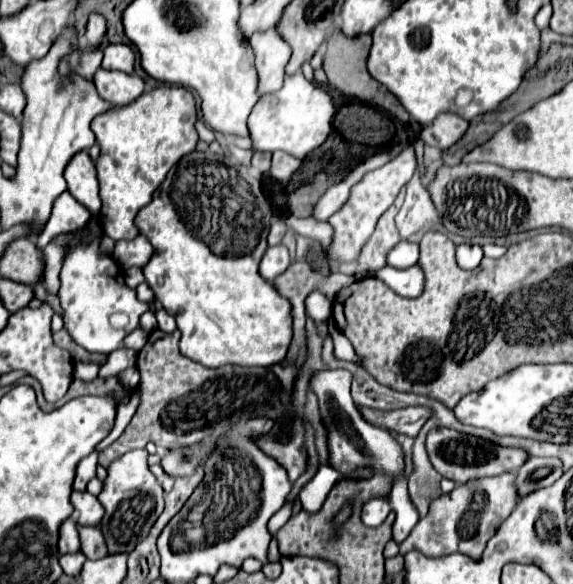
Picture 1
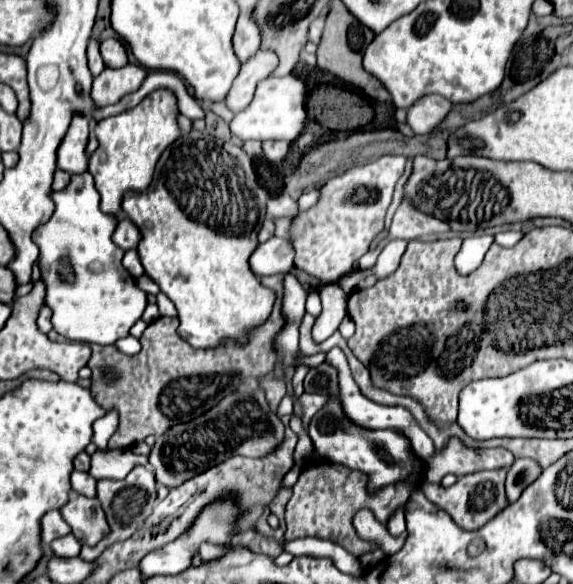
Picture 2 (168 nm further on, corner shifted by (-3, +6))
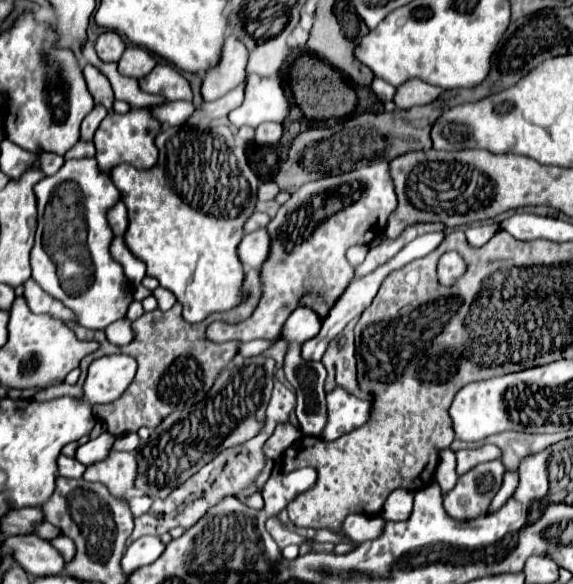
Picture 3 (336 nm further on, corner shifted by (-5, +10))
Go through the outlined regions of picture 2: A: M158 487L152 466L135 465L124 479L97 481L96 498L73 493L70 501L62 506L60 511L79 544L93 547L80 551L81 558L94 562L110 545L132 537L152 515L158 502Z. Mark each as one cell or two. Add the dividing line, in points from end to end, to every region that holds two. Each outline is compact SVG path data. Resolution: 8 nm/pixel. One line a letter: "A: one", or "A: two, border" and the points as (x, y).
A: two, border (95, 498), (99, 501), (103, 510), (108, 525), (108, 532), (93, 547)

